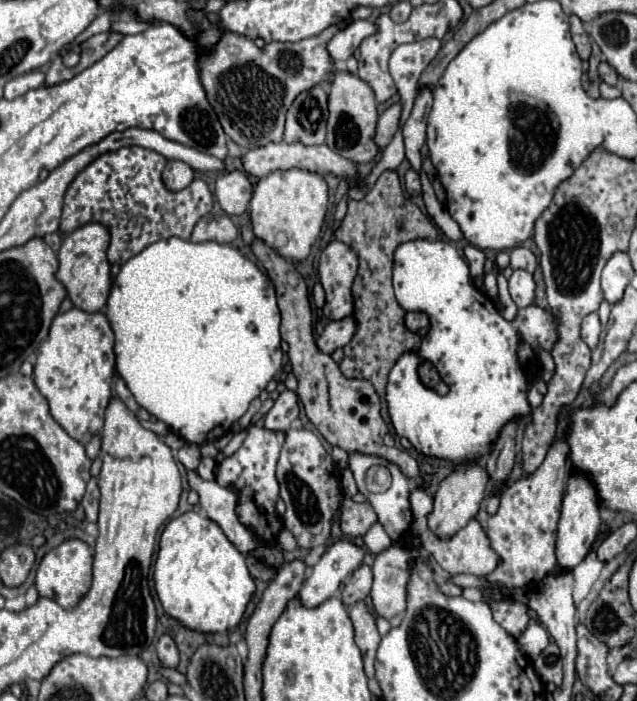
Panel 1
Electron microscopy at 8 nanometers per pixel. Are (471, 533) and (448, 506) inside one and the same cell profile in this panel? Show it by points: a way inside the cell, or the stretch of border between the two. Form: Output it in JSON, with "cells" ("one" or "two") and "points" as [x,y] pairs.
{"cells":"two","points":[[428,532],[434,533],[440,538],[448,539],[466,526],[470,520],[475,519]]}

